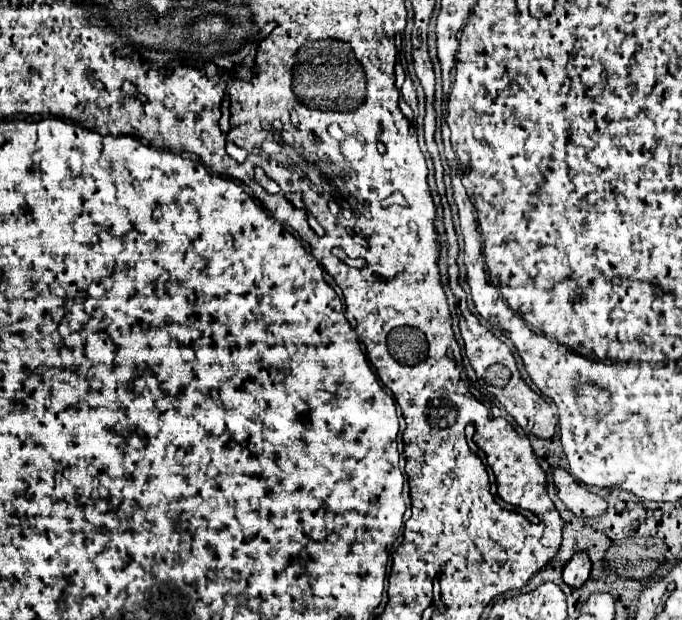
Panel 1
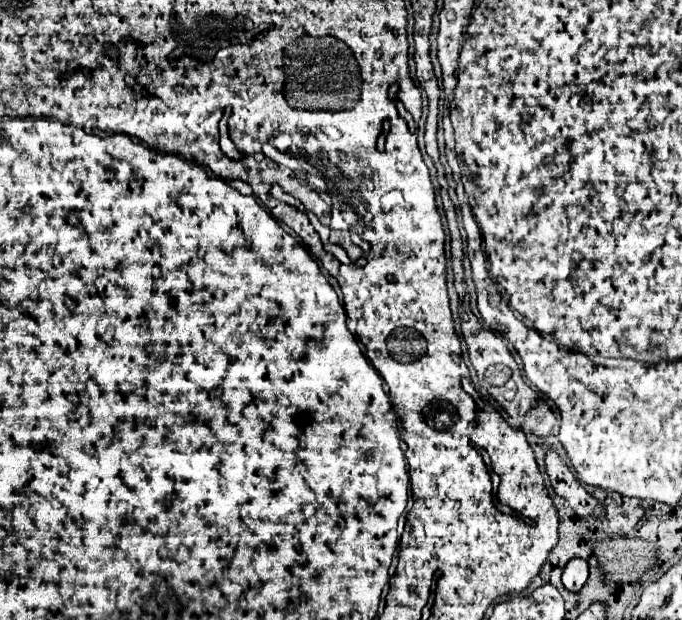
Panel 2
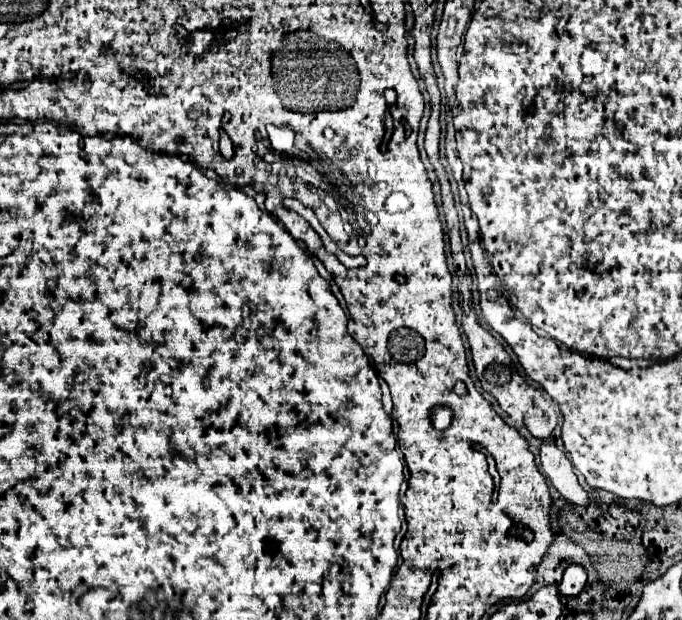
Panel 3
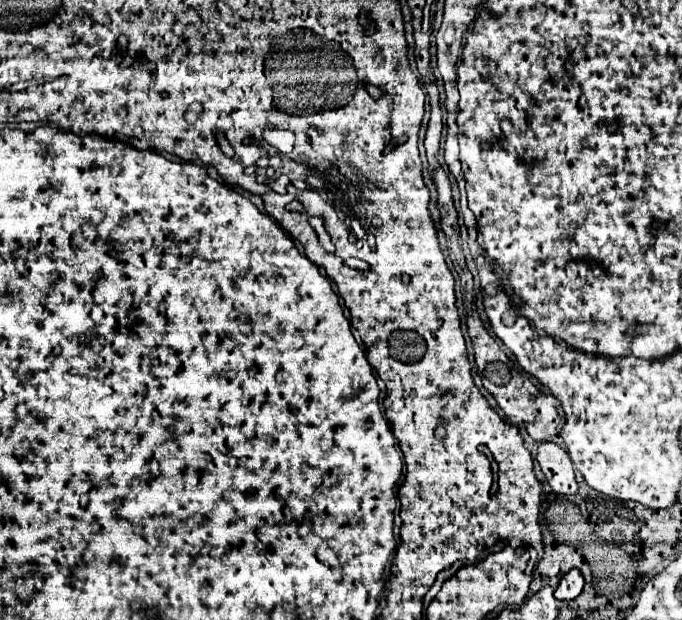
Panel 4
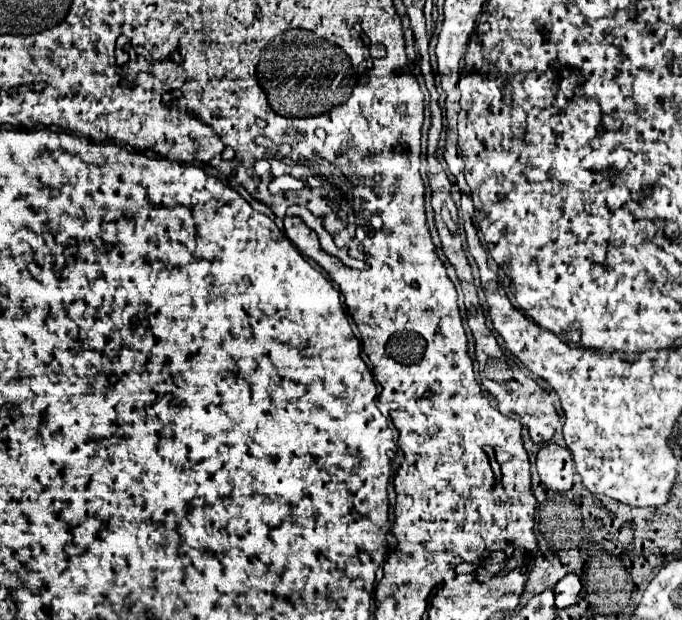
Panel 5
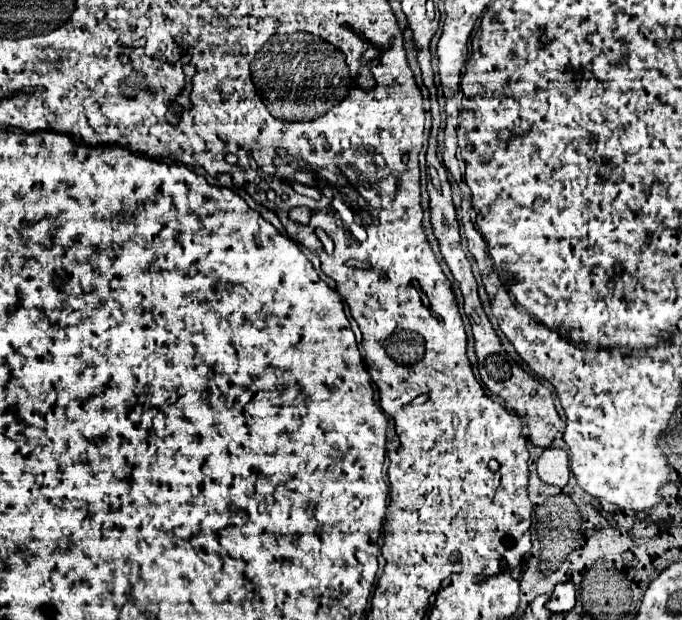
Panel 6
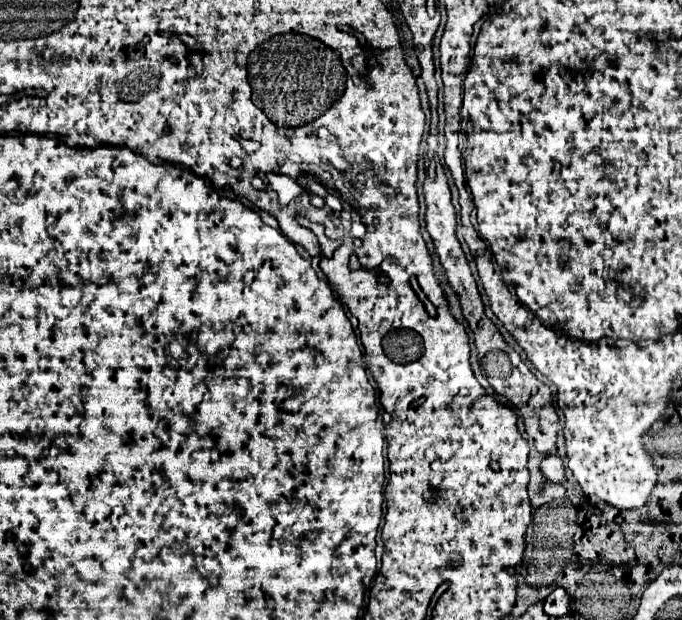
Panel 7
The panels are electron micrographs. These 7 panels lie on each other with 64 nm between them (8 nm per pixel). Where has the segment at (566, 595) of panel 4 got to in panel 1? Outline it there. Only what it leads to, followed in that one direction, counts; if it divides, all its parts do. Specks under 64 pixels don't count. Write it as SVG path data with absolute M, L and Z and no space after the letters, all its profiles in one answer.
M576 552L564 566L564 582L572 588L580 588L590 576L590 558L586 552Z

